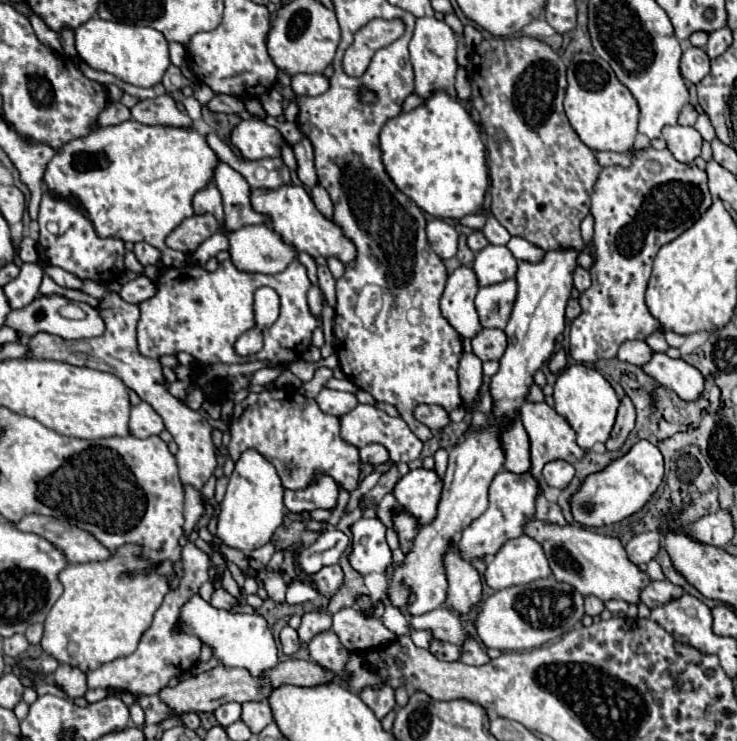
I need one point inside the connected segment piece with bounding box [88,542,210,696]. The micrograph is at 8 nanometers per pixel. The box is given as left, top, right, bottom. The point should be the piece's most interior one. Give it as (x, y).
(164, 652)

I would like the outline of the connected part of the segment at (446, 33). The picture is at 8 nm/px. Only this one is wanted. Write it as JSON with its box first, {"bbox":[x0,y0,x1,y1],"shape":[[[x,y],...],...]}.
{"bbox":[410,16,458,102],"shape":[[[424,16],[424,18],[416,20],[414,36],[410,40],[410,60],[414,66],[414,74],[416,74],[416,84],[414,84],[416,96],[420,96],[426,102],[432,96],[432,92],[442,90],[448,96],[454,96],[454,100],[458,100],[458,94],[454,88],[454,78],[456,78],[456,70],[458,70],[456,36],[444,20],[436,20],[434,16],[430,16],[430,18]]]}

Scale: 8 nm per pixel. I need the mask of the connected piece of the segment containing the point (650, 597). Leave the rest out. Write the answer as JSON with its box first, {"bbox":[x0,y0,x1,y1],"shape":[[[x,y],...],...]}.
{"bbox":[640,580,684,608],"shape":[[[664,580],[664,582],[650,582],[646,588],[642,588],[642,592],[640,592],[640,602],[646,604],[648,608],[656,608],[656,606],[666,604],[668,600],[678,598],[678,596],[682,596],[682,594],[684,594],[682,588],[666,582],[666,580]]]}

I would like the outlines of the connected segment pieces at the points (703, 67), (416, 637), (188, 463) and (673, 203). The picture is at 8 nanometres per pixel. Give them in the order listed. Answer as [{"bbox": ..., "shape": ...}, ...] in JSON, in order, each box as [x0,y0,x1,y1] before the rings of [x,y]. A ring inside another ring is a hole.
[{"bbox":[680,48,710,84],"shape":[[[686,48],[680,60],[680,74],[686,82],[698,84],[710,72],[710,58],[702,48]]]},{"bbox":[408,630,434,648],"shape":[[[410,630],[408,636],[414,640],[414,644],[418,644],[418,648],[428,648],[430,640],[434,636],[430,636],[430,632],[422,632],[422,630]]]},{"bbox":[28,292,216,488],"shape":[[[112,292],[100,306],[100,316],[106,322],[106,332],[98,338],[88,340],[62,340],[52,334],[36,334],[30,338],[30,352],[28,358],[48,358],[68,362],[72,366],[88,366],[88,368],[110,368],[114,376],[118,376],[130,390],[134,390],[142,400],[146,400],[164,420],[166,430],[172,434],[174,442],[178,444],[176,462],[180,468],[182,484],[190,484],[192,488],[202,488],[208,478],[216,470],[216,448],[212,442],[212,426],[204,420],[200,412],[190,410],[184,402],[176,400],[168,394],[166,384],[158,384],[162,380],[162,366],[158,360],[150,360],[138,352],[136,344],[136,322],[140,318],[138,306],[124,302],[116,292]]]},{"bbox":[570,148,712,364],"shape":[[[646,148],[632,156],[632,164],[628,168],[608,166],[602,168],[594,192],[590,214],[594,216],[594,264],[590,268],[592,286],[580,294],[582,314],[572,320],[570,326],[570,358],[578,364],[598,362],[600,358],[614,358],[616,350],[626,340],[644,340],[654,330],[660,330],[660,322],[648,312],[644,302],[644,292],[648,286],[648,278],[652,272],[652,262],[658,250],[676,240],[686,228],[694,226],[694,222],[710,208],[712,196],[708,190],[706,172],[698,166],[678,162],[670,150],[654,150]]]}]

